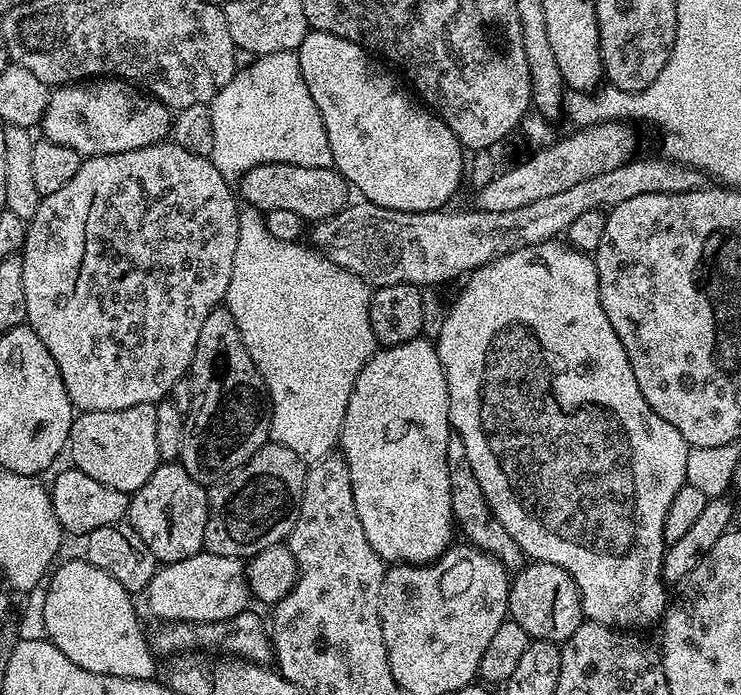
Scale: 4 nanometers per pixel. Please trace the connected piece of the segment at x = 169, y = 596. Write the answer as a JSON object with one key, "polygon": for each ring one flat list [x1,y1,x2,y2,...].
{"polygon":[[201,550,190,558,157,567,142,593,144,608,156,622,209,624,229,620,250,604,246,564,234,556,219,556]]}

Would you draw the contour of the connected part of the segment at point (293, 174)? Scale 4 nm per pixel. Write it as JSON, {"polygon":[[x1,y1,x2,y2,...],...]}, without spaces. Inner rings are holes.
{"polygon":[[286,162,259,164,238,180,238,196,244,200,249,209,261,214,270,210,291,210,306,222,328,220,338,214,349,203,349,185,335,167,315,168,314,166,298,166],[240,184,240,188,239,188]]}

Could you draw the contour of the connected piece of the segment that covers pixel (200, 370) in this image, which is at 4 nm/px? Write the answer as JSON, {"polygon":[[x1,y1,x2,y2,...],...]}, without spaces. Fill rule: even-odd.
{"polygon":[[221,306,210,310,206,322,202,322,202,330,198,333,198,346,192,359,190,379,192,409,184,417,178,463,186,470,186,474,190,474,190,478,208,486,241,468,270,440,270,404,266,399,264,380,240,340,238,326,228,307]]}

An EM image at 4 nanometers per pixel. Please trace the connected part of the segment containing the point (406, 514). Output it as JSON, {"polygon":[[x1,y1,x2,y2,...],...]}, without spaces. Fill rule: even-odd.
{"polygon":[[417,338,399,344,393,348,384,346,372,353,372,357,364,364,364,369,358,374,356,384,352,387,350,402,346,406,344,421,340,427,339,447,342,449,344,461,350,470,350,482,354,490,354,506,358,510,358,522,362,522,362,530,366,532,366,542,380,555,385,562,403,562,406,564,431,564,437,560,453,543,454,521,450,506,450,474,446,462,446,446,450,435,448,418,448,387,446,374,442,370,442,362,436,353,436,345,431,339]]}

